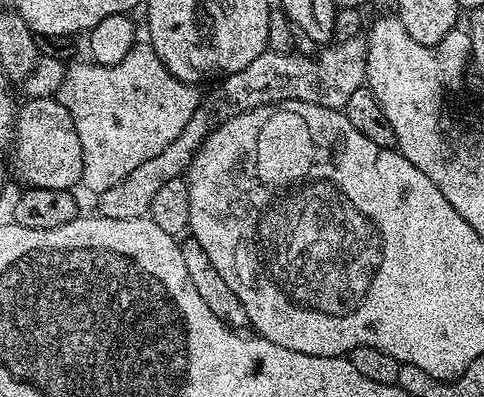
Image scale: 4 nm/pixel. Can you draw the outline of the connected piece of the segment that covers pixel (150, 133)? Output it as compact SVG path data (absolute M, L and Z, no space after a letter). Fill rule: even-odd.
M148 42L135 43L132 50L118 64L104 66L95 62L74 64L65 69L65 76L56 97L68 110L72 122L76 126L76 134L80 138L80 150L84 158L81 187L86 187L91 194L97 194L116 186L136 166L148 162L148 158L156 158L164 146L168 146L188 126L192 114L200 106L203 93L193 84L177 80L158 61L156 50Z

